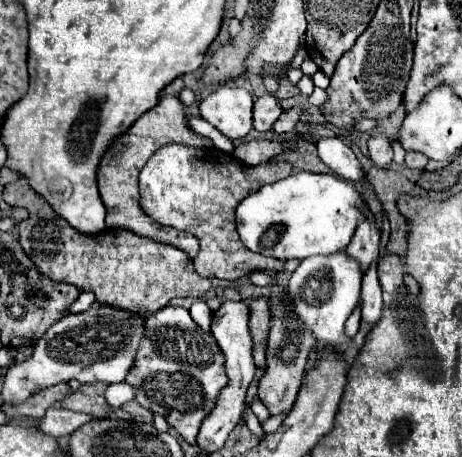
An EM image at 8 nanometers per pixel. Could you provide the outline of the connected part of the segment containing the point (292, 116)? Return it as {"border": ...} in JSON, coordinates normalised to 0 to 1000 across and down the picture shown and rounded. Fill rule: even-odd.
{"border":[[[630,236],[630,241],[608,245],[604,263],[591,271],[591,289],[613,293],[613,289],[634,284],[634,280],[643,276],[643,267],[652,263],[652,254],[656,254],[656,249],[660,249],[660,241],[656,241],[656,236]]]}

